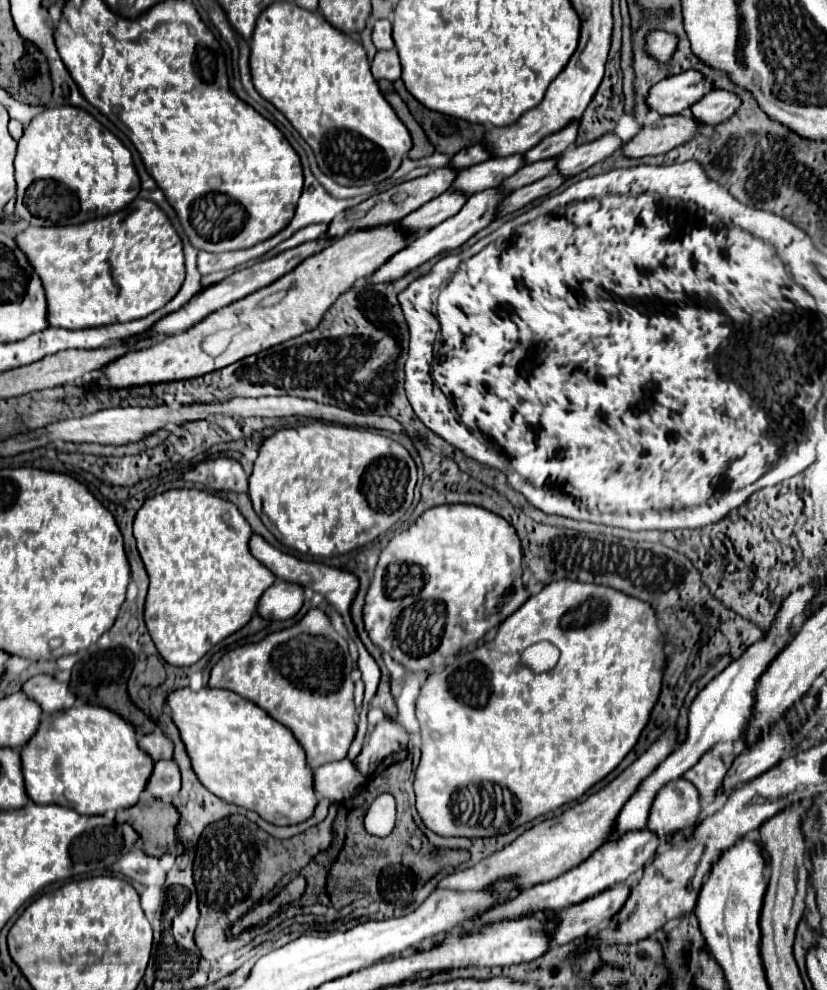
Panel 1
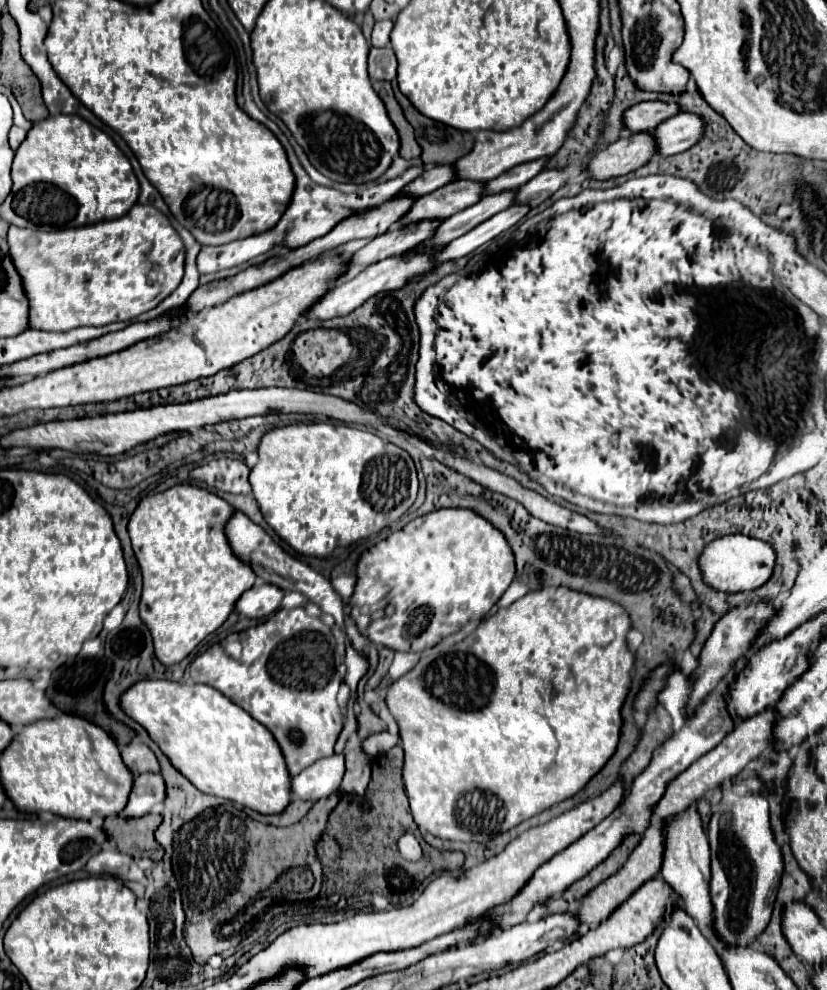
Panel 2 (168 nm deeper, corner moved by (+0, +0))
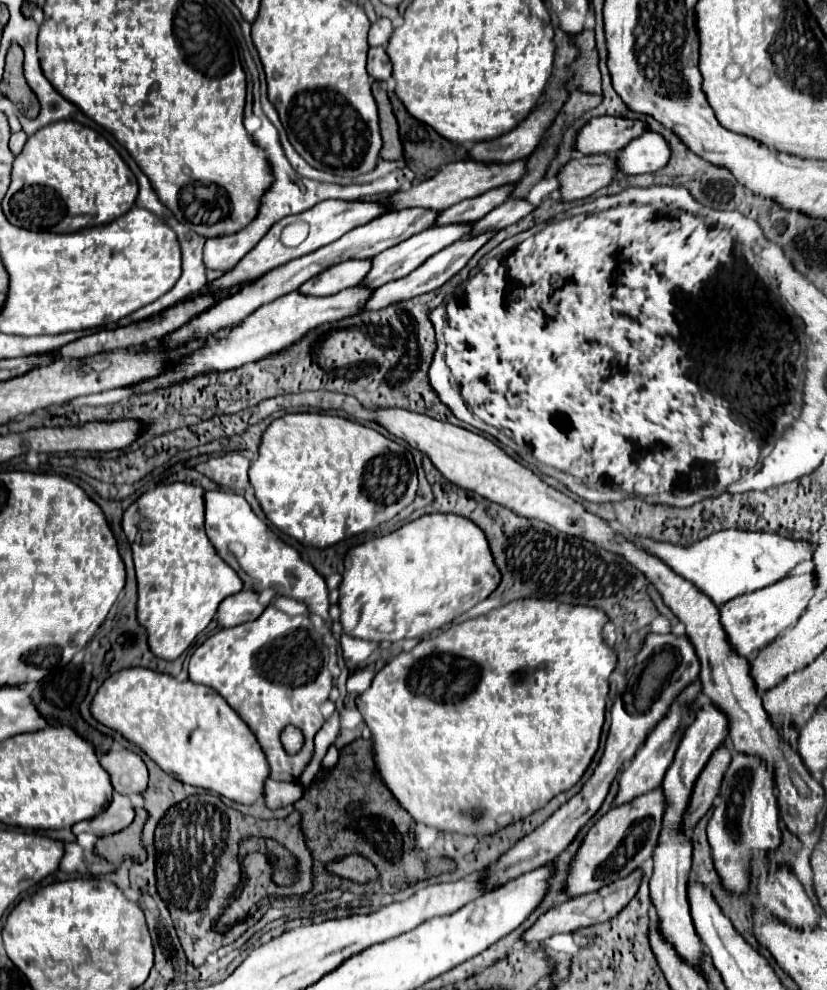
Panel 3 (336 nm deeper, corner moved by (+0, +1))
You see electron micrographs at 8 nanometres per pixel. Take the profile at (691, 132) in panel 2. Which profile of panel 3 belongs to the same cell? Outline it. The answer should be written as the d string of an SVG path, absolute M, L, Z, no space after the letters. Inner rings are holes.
M646 131L630 141L618 155L618 169L622 175L640 175L662 169L670 161L670 143L664 135Z

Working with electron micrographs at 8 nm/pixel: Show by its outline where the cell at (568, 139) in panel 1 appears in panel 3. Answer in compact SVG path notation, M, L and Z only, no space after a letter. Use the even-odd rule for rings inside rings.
M510 183L510 185L502 185L498 189L490 189L490 193L482 193L478 197L464 199L458 205L452 205L446 211L442 211L438 221L436 221L436 225L478 221L480 217L490 213L490 209L496 209L498 205L502 205L512 195L514 187L516 187L516 183Z

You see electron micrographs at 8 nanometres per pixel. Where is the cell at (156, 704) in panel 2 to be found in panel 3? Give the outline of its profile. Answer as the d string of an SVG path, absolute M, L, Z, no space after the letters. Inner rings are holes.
M134 667L106 679L90 709L100 723L136 743L176 779L244 805L264 799L264 783L270 777L266 755L254 731L216 689L192 681L180 683L170 675Z

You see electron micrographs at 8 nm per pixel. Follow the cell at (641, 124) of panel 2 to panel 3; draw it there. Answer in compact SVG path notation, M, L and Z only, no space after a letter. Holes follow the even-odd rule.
M612 115L594 117L578 133L576 149L582 155L616 153L646 131L648 125L644 121L634 121L628 117L612 117Z

